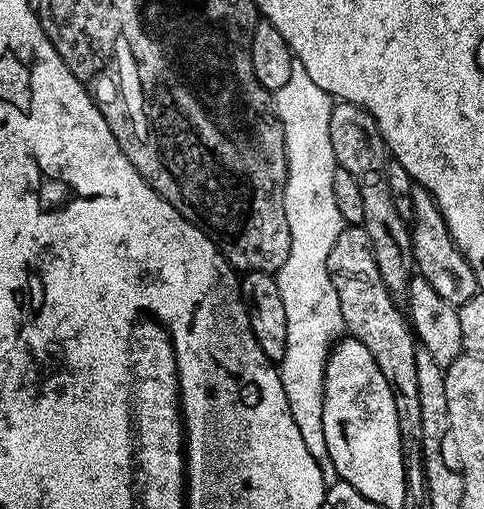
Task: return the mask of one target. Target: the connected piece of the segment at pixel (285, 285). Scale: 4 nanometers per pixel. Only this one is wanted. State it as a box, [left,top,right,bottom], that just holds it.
[273,60,345,486]

